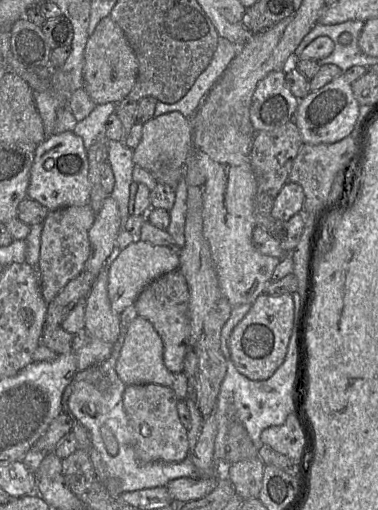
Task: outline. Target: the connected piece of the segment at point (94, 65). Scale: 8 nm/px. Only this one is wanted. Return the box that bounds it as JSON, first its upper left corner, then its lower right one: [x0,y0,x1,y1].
[83,16,138,104]

